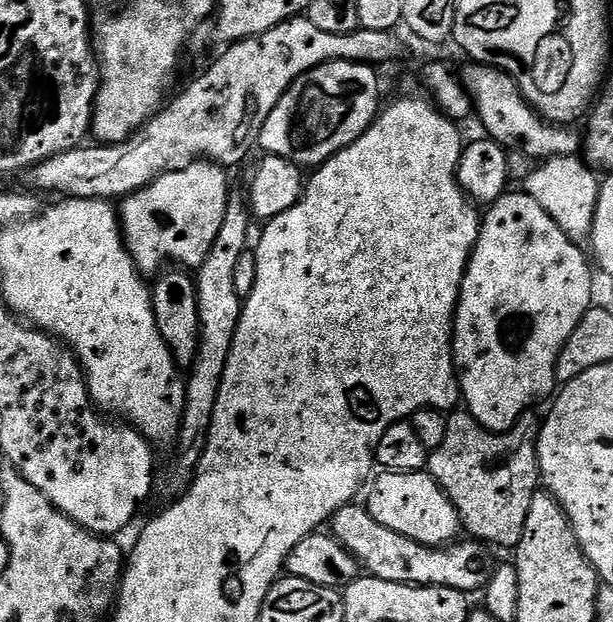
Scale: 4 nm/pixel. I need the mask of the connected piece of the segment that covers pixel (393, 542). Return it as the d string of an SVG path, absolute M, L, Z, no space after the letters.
M352 503L338 509L329 520L329 532L332 537L345 547L359 562L360 566L370 576L385 579L389 583L405 583L406 585L440 585L446 589L459 589L468 595L474 594L474 589L482 590L488 582L489 570L493 562L487 558L489 552L486 544L474 539L459 539L454 543L442 547L422 545L405 535L397 535L397 531L389 531L389 527L381 527L373 515L369 515L366 507L359 503Z

